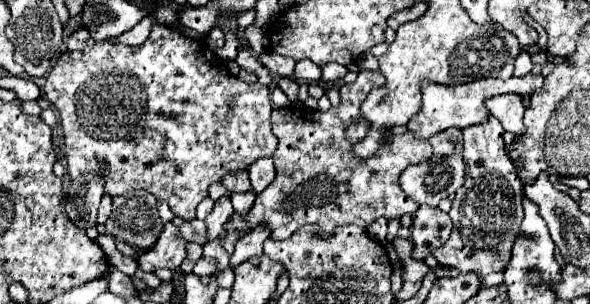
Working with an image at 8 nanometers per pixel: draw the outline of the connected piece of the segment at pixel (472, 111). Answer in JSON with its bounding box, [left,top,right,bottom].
[407,75,543,139]

